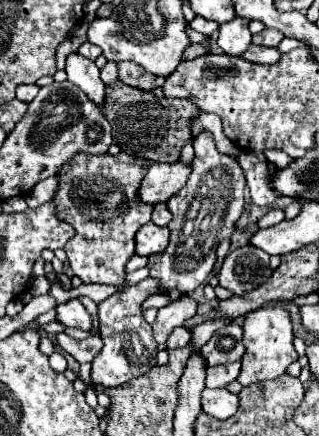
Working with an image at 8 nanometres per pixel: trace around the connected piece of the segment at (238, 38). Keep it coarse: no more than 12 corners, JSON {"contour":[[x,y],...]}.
{"contour":[[233,19],[219,27],[217,45],[241,57],[251,45],[247,19]]}

